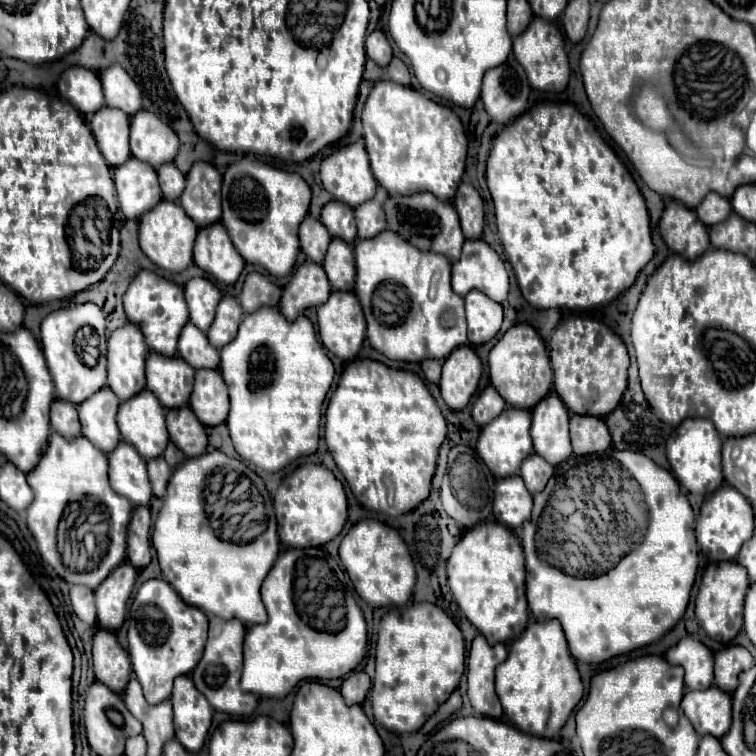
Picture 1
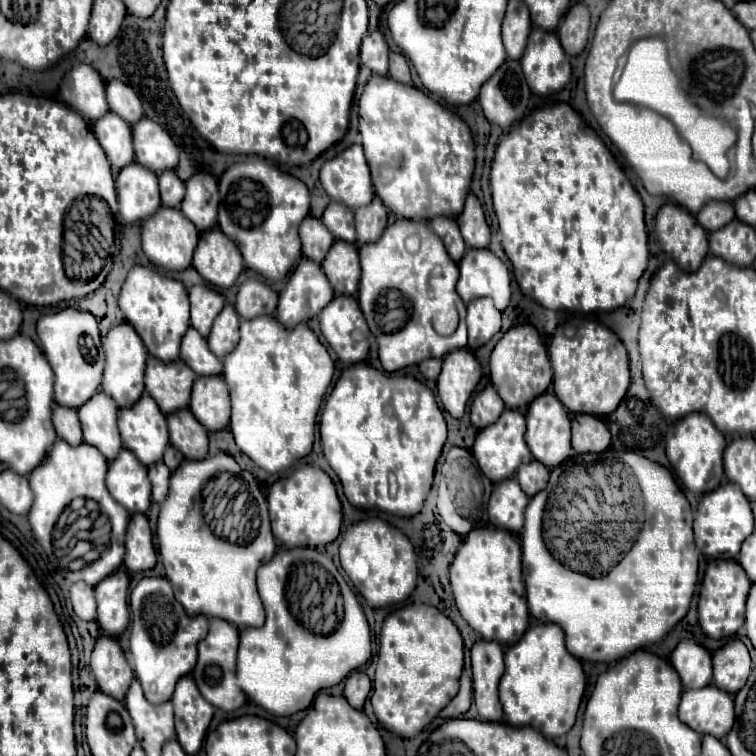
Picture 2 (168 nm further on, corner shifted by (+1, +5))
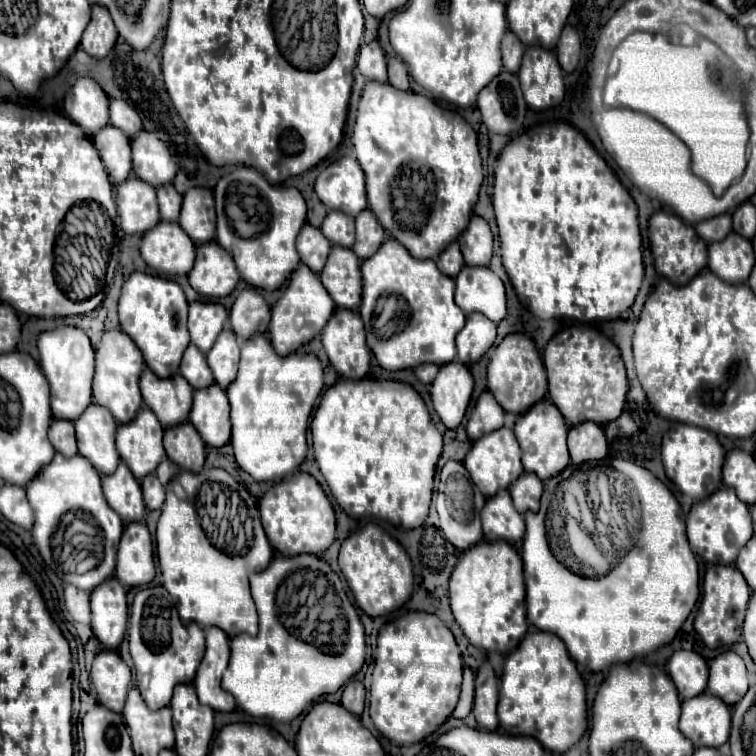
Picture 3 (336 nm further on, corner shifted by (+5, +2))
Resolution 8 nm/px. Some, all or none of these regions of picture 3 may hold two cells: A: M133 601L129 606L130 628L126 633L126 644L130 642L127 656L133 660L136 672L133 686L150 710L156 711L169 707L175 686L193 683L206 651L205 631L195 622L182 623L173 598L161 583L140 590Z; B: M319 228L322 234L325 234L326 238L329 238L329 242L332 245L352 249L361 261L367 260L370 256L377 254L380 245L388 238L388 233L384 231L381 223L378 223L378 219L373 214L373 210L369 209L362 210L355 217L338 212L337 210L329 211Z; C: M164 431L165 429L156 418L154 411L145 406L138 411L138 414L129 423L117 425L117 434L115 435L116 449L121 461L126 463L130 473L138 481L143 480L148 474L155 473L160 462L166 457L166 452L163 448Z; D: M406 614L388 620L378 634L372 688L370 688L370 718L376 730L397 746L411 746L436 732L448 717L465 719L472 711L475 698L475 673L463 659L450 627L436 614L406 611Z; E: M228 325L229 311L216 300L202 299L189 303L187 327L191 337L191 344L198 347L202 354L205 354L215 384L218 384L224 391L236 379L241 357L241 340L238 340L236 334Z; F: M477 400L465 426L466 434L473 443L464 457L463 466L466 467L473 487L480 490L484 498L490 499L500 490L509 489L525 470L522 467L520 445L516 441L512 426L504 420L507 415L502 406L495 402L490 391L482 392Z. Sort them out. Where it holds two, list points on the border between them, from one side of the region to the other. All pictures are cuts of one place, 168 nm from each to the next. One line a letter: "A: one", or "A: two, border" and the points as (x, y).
A: one
B: two, border (355, 217), (354, 233), (352, 248)
C: one
D: two, border (465, 665), (462, 668), (462, 681), (458, 700), (451, 715)
E: two, border (228, 326), (217, 336), (206, 354)
F: two, border (506, 424), (485, 433), (473, 441)

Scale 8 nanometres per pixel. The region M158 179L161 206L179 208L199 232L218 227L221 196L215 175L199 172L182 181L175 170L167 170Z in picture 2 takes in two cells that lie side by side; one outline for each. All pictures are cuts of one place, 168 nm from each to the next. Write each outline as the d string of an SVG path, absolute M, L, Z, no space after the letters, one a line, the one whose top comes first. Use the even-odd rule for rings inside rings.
M175 170L162 171L158 175L161 206L180 208L185 196L185 181L182 181Z
M199 172L185 181L185 196L179 210L199 232L218 227L217 212L221 196L217 179L211 173Z

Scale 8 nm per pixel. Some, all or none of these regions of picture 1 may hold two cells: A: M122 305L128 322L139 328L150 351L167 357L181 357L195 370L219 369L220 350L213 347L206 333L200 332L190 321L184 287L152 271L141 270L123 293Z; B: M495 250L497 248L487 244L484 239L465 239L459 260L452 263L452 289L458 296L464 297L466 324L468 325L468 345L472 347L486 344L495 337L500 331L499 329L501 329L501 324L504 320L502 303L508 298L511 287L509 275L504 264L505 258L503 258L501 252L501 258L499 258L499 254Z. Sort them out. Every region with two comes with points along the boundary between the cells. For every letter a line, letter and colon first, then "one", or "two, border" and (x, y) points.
A: two, border (189, 321), (180, 331), (177, 341), (177, 355)
B: two, border (464, 297), (471, 289), (476, 289), (501, 304)

